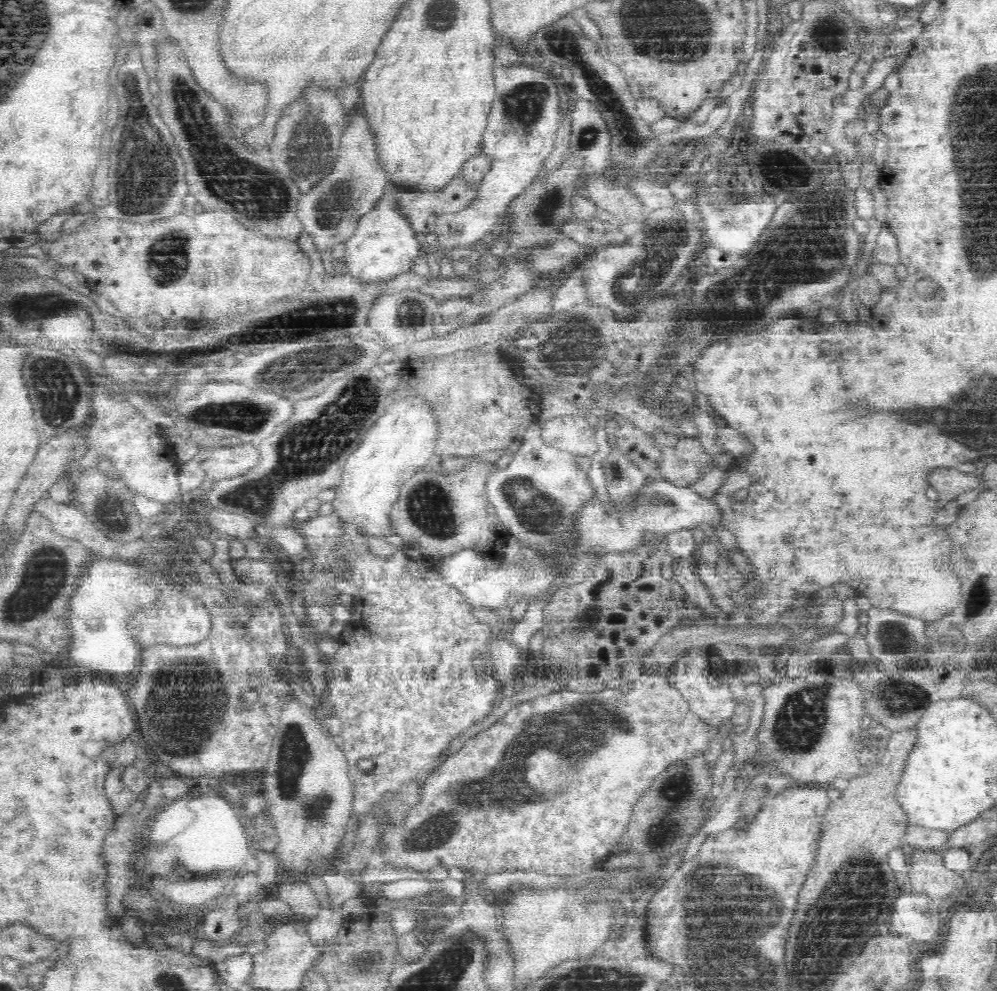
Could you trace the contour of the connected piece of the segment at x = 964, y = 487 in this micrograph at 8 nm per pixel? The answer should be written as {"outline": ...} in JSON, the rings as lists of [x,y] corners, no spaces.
{"outline":[[[941,468],[934,470],[929,476],[929,483],[941,492],[938,506],[944,506],[948,501],[953,501],[977,486],[981,475],[977,478],[973,474],[965,474],[955,468]]]}

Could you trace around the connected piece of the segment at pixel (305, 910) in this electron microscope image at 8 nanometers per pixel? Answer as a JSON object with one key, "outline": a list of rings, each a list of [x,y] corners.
{"outline":[[[280,880],[277,884],[278,893],[287,902],[294,914],[302,921],[318,916],[321,904],[306,882],[288,881],[284,885]]]}

